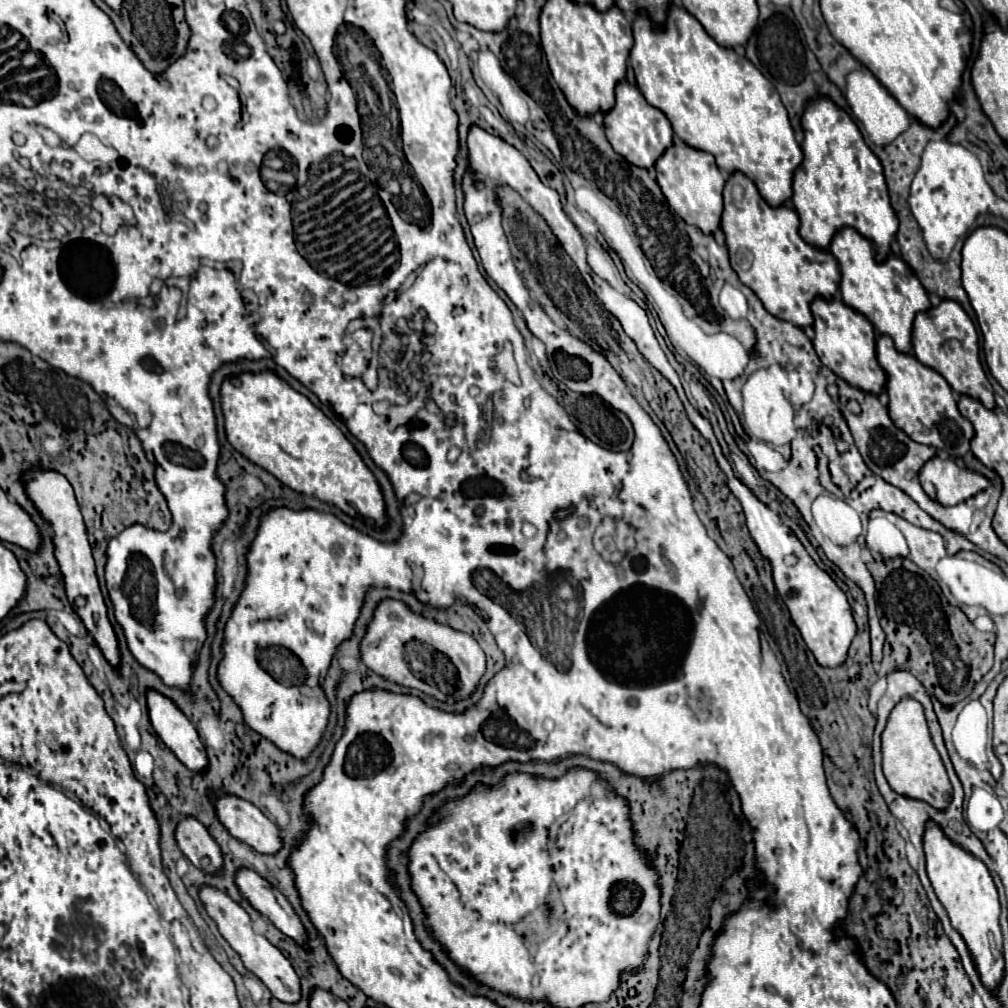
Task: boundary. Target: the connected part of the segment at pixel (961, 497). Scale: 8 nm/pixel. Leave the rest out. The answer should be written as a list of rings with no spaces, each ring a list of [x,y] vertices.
[[[931,458],[921,468],[919,480],[923,490],[943,506],[965,502],[989,486],[983,474],[959,468],[951,458]]]

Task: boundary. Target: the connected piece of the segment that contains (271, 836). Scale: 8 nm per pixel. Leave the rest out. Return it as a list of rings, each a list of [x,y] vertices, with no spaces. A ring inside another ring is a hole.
[[[217,798],[217,816],[229,834],[261,854],[277,854],[283,848],[283,838],[257,806],[241,798]]]

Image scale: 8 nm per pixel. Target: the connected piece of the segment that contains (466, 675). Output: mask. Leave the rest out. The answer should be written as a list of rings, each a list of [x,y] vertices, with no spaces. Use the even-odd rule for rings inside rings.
[[[383,600],[377,606],[361,642],[361,652],[363,664],[375,674],[405,688],[419,688],[431,698],[447,704],[457,704],[469,698],[477,690],[477,684],[487,670],[485,652],[473,636],[449,630],[449,626],[441,626],[433,620],[413,614],[403,602],[397,600]],[[409,642],[413,644],[413,666],[409,666]]]

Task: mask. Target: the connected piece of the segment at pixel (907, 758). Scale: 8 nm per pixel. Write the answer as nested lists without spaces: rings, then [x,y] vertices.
[[[913,698],[899,700],[889,714],[887,726],[881,734],[881,742],[883,742],[883,772],[889,786],[893,786],[897,794],[905,794],[909,798],[921,798],[931,806],[945,810],[953,790],[947,778],[947,770],[941,762],[941,756],[931,740],[931,732],[921,702]]]

